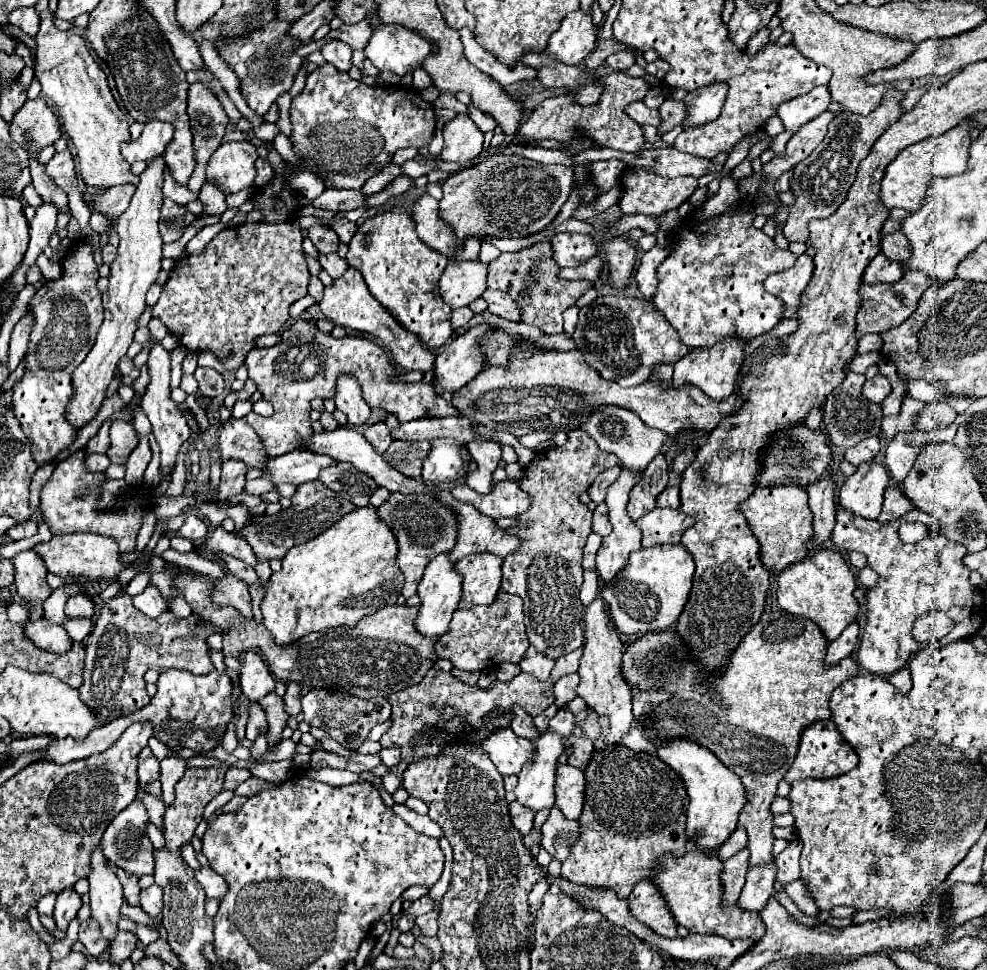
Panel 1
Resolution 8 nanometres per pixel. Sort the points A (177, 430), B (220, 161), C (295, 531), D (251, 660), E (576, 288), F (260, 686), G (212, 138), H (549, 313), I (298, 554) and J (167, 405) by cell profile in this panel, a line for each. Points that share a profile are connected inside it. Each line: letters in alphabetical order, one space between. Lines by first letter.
A J
B
C
D F
E H
G
I

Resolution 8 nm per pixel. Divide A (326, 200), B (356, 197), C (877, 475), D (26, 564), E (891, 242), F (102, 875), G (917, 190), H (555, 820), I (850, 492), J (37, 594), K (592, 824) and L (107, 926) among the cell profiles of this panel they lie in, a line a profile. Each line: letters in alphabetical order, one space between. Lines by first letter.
A B
C I
D J
E
F L
G
H
K

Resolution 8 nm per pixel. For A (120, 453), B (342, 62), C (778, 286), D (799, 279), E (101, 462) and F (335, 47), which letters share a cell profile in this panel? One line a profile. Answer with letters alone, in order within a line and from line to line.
A
B F
C D
E

